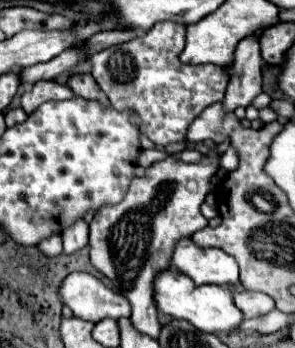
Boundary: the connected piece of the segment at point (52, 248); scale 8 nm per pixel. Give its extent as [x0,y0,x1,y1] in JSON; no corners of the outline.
[43,234,61,256]

